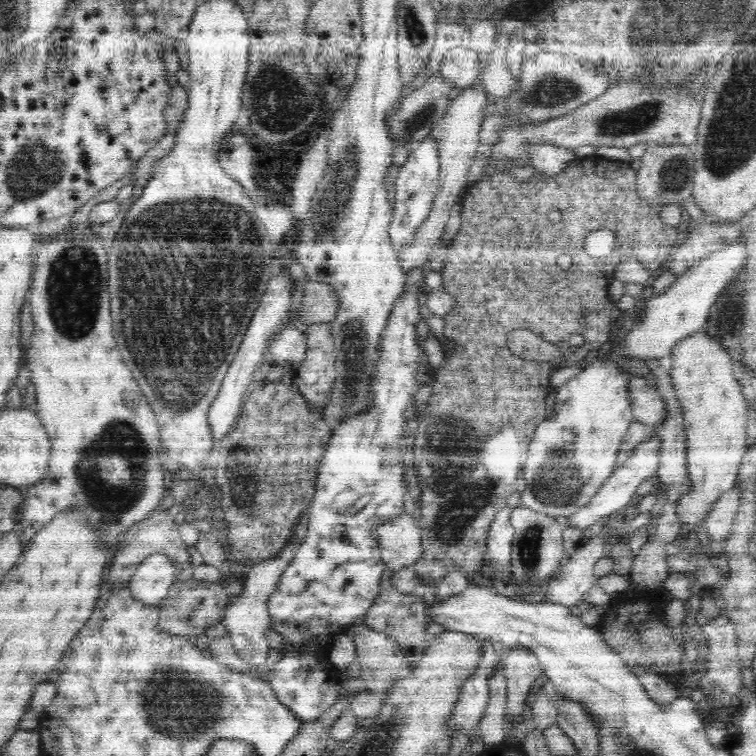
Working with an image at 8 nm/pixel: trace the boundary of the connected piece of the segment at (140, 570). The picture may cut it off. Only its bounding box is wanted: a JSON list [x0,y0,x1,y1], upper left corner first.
[126,552,177,607]

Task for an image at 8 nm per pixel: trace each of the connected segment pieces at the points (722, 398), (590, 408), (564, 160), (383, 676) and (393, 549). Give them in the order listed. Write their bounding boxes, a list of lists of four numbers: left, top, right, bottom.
[[671,332,746,538],[520,359,635,517],[528,144,577,176],[342,624,410,695],[373,512,423,571]]

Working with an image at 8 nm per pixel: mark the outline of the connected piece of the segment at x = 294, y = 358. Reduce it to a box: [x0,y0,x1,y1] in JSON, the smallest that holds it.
[266,326,307,368]

